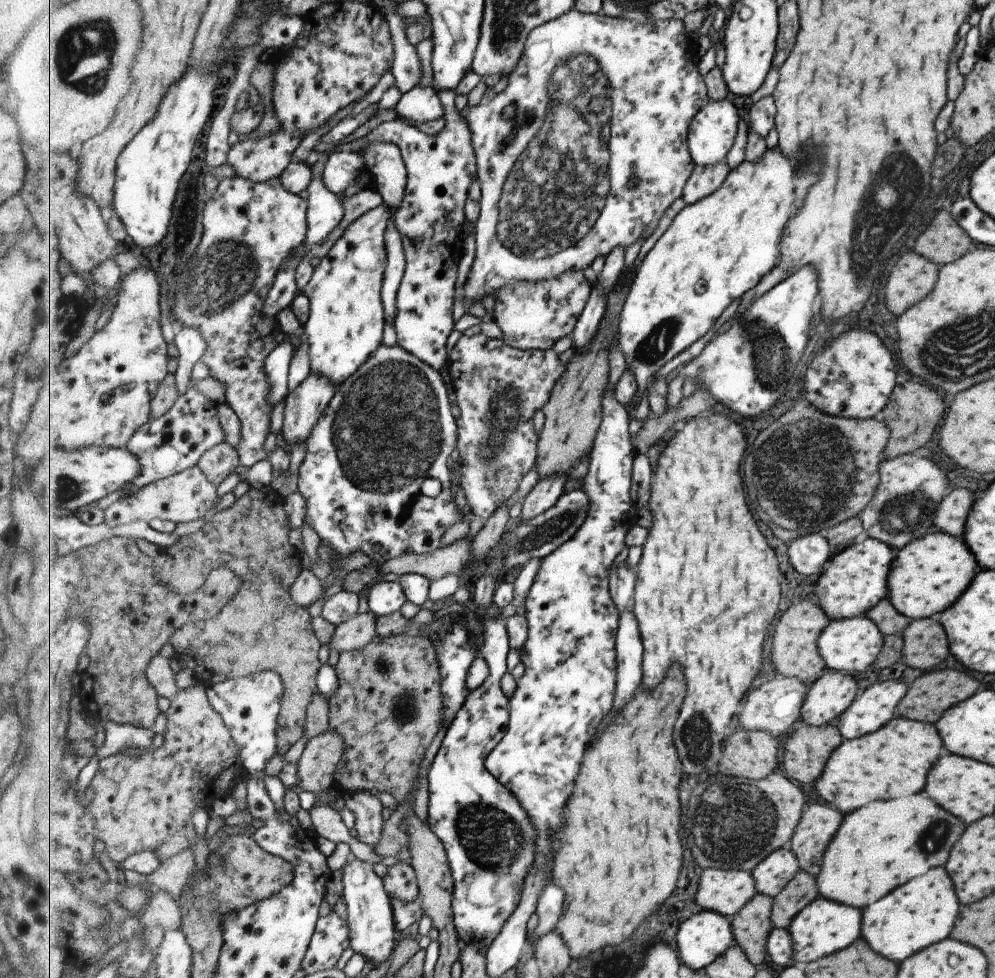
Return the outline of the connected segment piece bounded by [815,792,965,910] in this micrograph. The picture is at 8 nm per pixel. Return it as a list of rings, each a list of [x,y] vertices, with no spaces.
[[[923,792],[891,802],[871,802],[859,808],[859,812],[849,814],[847,824],[835,836],[835,844],[827,848],[827,856],[822,856],[823,872],[818,872],[815,880],[818,897],[860,910],[931,866],[943,866],[951,845],[965,828],[958,818],[933,804]]]

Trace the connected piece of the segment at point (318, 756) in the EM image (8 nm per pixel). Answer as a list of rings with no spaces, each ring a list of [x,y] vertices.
[[[331,728],[308,740],[297,763],[297,775],[303,790],[318,794],[335,785],[334,774],[345,745],[342,734]]]

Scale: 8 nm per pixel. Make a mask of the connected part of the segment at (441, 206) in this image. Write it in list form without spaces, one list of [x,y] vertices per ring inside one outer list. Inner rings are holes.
[[[438,92],[444,108],[446,127],[437,135],[423,134],[404,118],[381,123],[360,139],[337,146],[323,138],[313,146],[317,152],[359,152],[363,144],[383,140],[397,145],[408,168],[406,193],[396,212],[396,223],[406,252],[407,266],[402,286],[398,290],[398,314],[394,322],[397,342],[410,353],[426,361],[434,369],[449,366],[447,340],[455,329],[455,282],[463,250],[463,222],[469,186],[478,176],[472,128],[469,121],[455,108],[455,92]]]

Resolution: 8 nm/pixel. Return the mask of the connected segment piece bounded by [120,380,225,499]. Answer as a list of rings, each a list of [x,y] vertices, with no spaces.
[[[192,380],[186,393],[177,399],[167,414],[141,427],[126,444],[127,449],[141,458],[142,471],[133,483],[122,489],[121,499],[134,497],[151,483],[194,467],[210,448],[225,441],[225,431],[217,416],[217,404],[196,389],[195,381]]]

